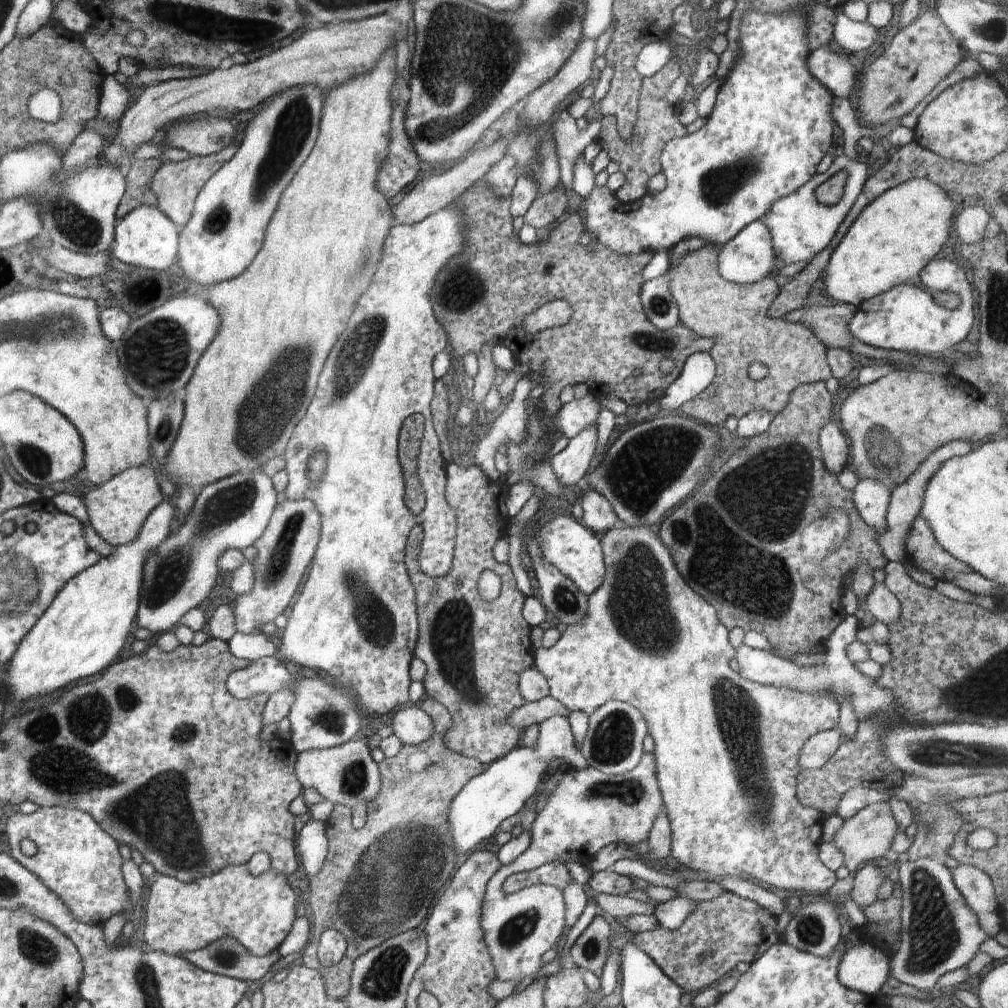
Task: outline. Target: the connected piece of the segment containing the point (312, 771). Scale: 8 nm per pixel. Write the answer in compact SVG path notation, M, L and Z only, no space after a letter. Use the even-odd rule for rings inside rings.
M350 740L330 749L313 749L297 754L295 776L303 789L316 789L324 799L347 805L352 809L351 824L362 829L367 820L367 803L374 799L381 788L379 764L386 755L379 747L372 750L364 740Z

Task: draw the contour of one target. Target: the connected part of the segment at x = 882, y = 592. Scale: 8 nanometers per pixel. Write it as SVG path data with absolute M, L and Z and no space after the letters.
M875 583L872 591L863 601L862 608L869 610L874 618L888 626L895 623L901 612L901 605L896 596L885 586L884 583Z

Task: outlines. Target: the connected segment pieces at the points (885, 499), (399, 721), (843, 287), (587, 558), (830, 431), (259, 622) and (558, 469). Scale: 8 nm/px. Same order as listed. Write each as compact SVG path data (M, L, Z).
M861 479L853 489L853 502L862 521L879 533L885 529L893 488L877 479Z
M418 705L402 708L394 714L391 725L393 735L402 744L418 745L433 734L433 720Z
M911 179L884 192L864 208L831 255L823 274L827 292L840 304L845 303L857 308L866 300L883 294L898 284L916 285L920 272L940 252L940 246L950 236L954 238L953 224L956 214L952 197L948 197L927 179Z
M553 516L546 524L542 524L536 530L535 538L541 551L541 558L549 564L552 564L564 577L570 578L572 583L588 596L592 595L601 585L605 578L605 563L603 560L603 549L598 538L582 522L576 521L573 516Z
M829 421L820 430L819 442L826 469L837 476L850 463L848 438L838 424Z
M285 499L277 504L268 526L253 547L256 549L254 566L254 587L248 594L231 595L233 598L232 610L235 617L235 628L243 634L255 633L263 625L273 622L277 616L282 615L290 606L308 566L314 559L319 541L321 540L321 521L316 506L309 499Z
M595 425L570 439L567 448L551 456L549 462L560 485L572 488L582 486L585 477L595 464L596 445Z

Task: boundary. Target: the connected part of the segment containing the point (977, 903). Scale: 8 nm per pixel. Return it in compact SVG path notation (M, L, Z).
M971 865L956 866L951 874L956 889L977 917L979 928L994 939L1002 930L1002 913L997 905L991 879L982 870Z

